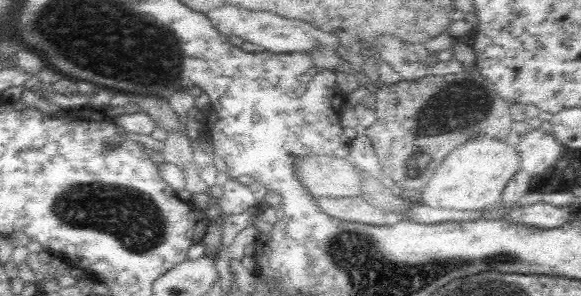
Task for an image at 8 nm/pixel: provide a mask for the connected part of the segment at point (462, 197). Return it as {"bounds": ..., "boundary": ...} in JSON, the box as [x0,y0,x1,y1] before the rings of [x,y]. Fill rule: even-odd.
{"bounds":[419,134,519,211],"boundary":[[[477,134],[477,138],[463,142],[457,150],[451,150],[451,154],[443,158],[443,164],[437,166],[429,186],[422,190],[419,202],[433,208],[461,211],[495,206],[500,202],[505,184],[519,172],[519,168],[517,148],[507,144],[506,139]]]}

